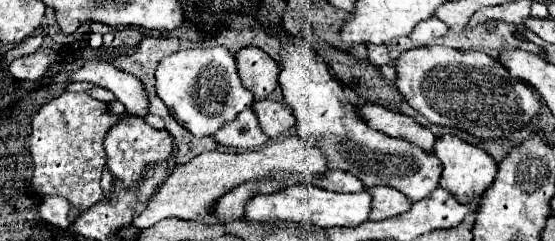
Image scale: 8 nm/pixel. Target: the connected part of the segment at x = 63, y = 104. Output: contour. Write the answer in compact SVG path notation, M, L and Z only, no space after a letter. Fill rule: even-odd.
M64 91L60 97L48 101L32 121L30 155L34 173L30 185L38 195L60 195L78 211L92 207L102 199L100 177L106 167L104 137L122 119L108 111L108 103L94 99L88 91Z

